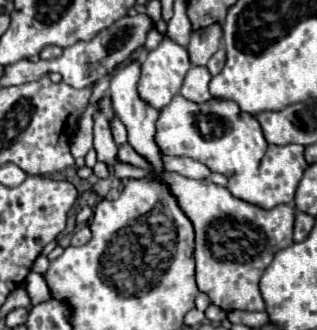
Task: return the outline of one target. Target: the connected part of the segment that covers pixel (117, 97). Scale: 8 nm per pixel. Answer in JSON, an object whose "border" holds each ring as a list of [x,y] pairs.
{"border":[[[130,61],[126,67],[118,69],[112,77],[110,77],[110,89],[108,95],[112,99],[112,109],[116,113],[116,117],[126,125],[128,129],[128,143],[142,155],[148,159],[148,163],[152,167],[162,167],[160,155],[158,155],[158,145],[154,143],[154,133],[156,133],[156,117],[158,111],[148,105],[140,95],[138,95],[138,81],[140,81],[140,61]]]}

